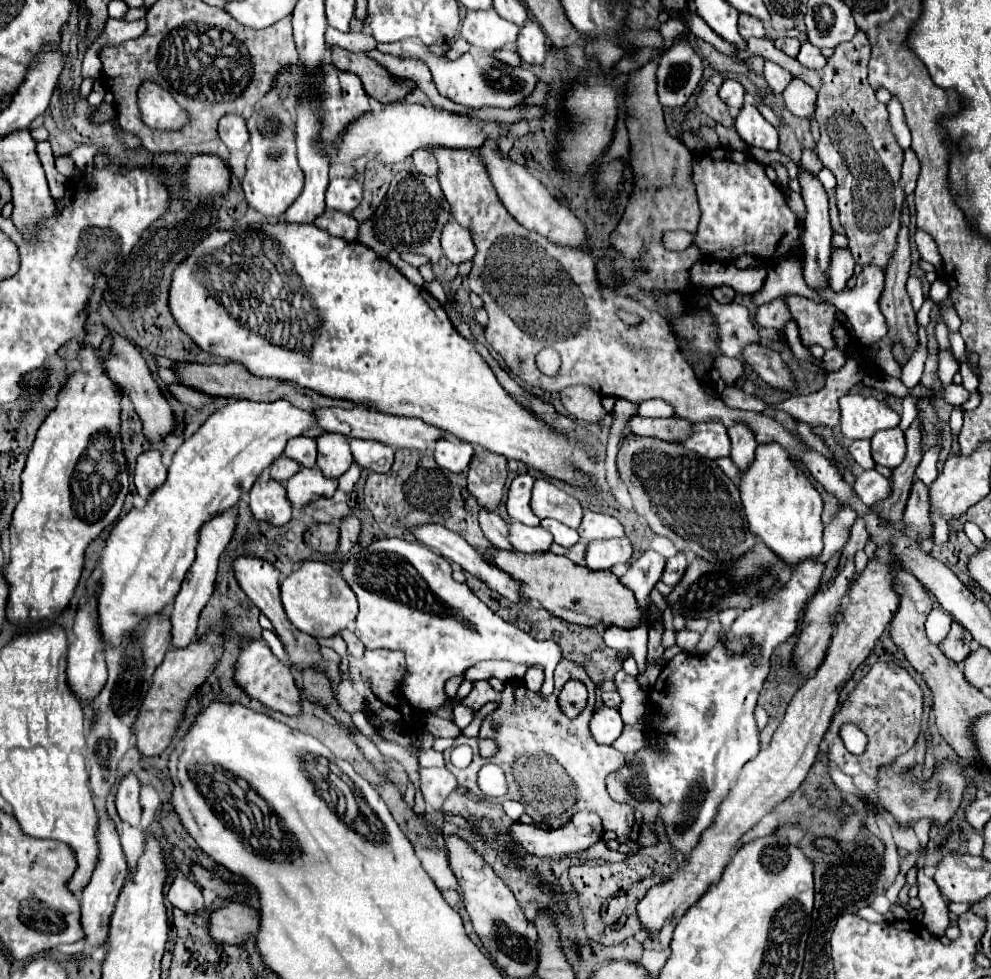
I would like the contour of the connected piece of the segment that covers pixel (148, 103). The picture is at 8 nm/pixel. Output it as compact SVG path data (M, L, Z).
M144 82L138 94L142 120L160 130L178 130L188 122L188 114L174 102L174 98L152 82Z

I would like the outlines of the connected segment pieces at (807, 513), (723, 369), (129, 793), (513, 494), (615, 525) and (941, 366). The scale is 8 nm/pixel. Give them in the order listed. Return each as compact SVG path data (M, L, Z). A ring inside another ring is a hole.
M730 426L728 436L732 440L732 462L746 472L740 476L740 496L742 506L750 524L750 530L770 548L774 550L788 566L810 558L822 552L822 498L818 490L812 486L808 476L798 468L798 464L790 458L788 450L780 444L760 444L756 442L754 432L744 426Z
M722 356L714 362L714 368L716 372L720 374L720 378L728 384L728 386L734 386L742 374L744 374L744 366L742 362L738 362L738 358L728 358L728 356Z
M126 774L116 792L116 808L118 814L124 822L138 826L140 824L140 802L138 802L138 792L140 792L140 782L134 774Z
M520 474L512 480L510 492L508 492L508 514L512 520L518 520L526 526L538 526L540 518L534 516L530 508L530 492L534 486L534 478L530 474Z
M586 512L584 518L582 518L582 524L578 528L578 534L586 542L610 540L610 538L622 538L624 536L624 528L616 518L612 518L608 514Z
M940 352L940 358L938 358L938 378L940 378L942 386L948 386L948 382L952 382L956 372L958 372L958 364L952 360L952 356L948 352Z

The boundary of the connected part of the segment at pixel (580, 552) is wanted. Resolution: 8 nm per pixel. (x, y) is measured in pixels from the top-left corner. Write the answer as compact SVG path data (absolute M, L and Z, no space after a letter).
M578 542L578 544L574 544L572 548L562 548L562 546L554 544L550 550L552 550L554 554L560 554L560 556L570 558L570 560L576 562L576 564L584 564L584 556L586 556L586 544L584 544L584 542Z

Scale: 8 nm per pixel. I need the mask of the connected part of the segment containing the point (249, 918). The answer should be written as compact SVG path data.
M228 904L210 918L210 936L216 942L226 942L234 946L246 944L250 932L256 934L260 928L260 914L242 904Z

